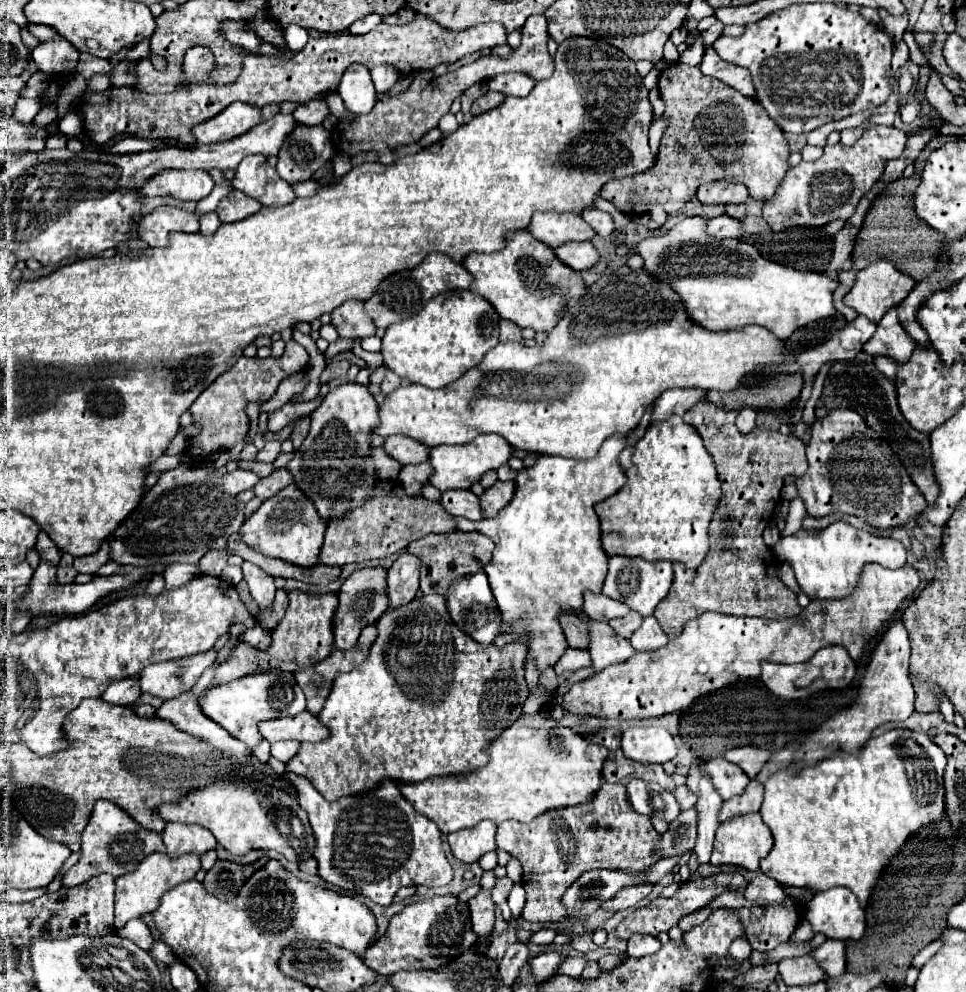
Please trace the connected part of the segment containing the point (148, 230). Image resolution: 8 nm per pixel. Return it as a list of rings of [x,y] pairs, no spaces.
[[[158,206],[154,212],[140,218],[138,236],[148,246],[166,246],[168,234],[178,232],[198,232],[200,224],[194,212],[186,212],[176,206]]]

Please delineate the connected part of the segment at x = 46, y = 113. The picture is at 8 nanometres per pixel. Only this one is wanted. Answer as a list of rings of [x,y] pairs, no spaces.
[[[46,106],[46,108],[42,108],[42,110],[36,114],[34,124],[40,126],[40,128],[48,128],[48,124],[52,124],[54,120],[56,120],[56,108]]]

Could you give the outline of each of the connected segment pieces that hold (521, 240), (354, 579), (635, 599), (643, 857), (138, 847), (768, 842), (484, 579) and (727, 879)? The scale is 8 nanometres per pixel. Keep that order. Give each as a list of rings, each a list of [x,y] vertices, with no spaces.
[[[526,230],[506,232],[506,246],[498,252],[472,252],[464,258],[464,268],[474,276],[470,290],[484,296],[500,314],[520,328],[534,328],[536,332],[550,332],[562,318],[564,310],[574,306],[586,292],[578,272],[558,262],[554,252],[530,236]]]
[[[376,566],[376,568],[360,568],[354,570],[342,584],[340,594],[338,594],[338,608],[336,608],[336,616],[334,616],[334,648],[340,650],[350,650],[354,648],[360,632],[364,626],[374,624],[382,612],[388,610],[390,600],[388,600],[388,592],[386,592],[386,570],[384,566]]]
[[[612,556],[608,560],[608,574],[606,574],[602,592],[618,602],[624,602],[626,606],[640,612],[642,616],[650,616],[654,608],[660,604],[660,600],[664,600],[666,594],[670,592],[672,582],[674,582],[674,572],[672,572],[672,562],[668,560],[646,562],[642,558]]]
[[[602,782],[602,788],[586,804],[542,812],[542,816],[536,816],[530,824],[518,820],[498,824],[496,846],[522,862],[522,884],[526,888],[522,918],[528,922],[560,922],[566,918],[560,898],[582,872],[592,868],[646,870],[658,860],[652,856],[656,838],[658,832],[650,818],[630,808],[624,784]]]
[[[98,800],[94,804],[92,816],[82,830],[82,848],[80,848],[80,860],[64,874],[62,888],[78,886],[86,882],[88,878],[108,872],[114,878],[132,872],[140,860],[144,860],[152,852],[166,852],[166,846],[162,842],[162,836],[156,832],[150,832],[148,828],[142,828],[136,820],[132,820],[122,808],[118,808],[114,802]]]
[[[760,812],[734,816],[716,830],[712,864],[734,864],[746,870],[758,870],[760,858],[772,850],[772,832],[760,818]]]
[[[484,570],[472,574],[468,578],[454,580],[454,584],[450,586],[450,592],[448,592],[448,610],[450,610],[452,620],[460,626],[460,630],[466,632],[468,636],[472,636],[482,646],[494,644],[494,638],[500,634],[502,614],[498,612],[498,604],[494,602],[494,594],[492,594],[492,588],[488,584],[488,576]]]
[[[720,872],[720,874],[714,874],[714,876],[704,878],[704,882],[702,882],[702,880],[688,880],[688,882],[680,884],[680,888],[676,890],[674,896],[670,896],[670,898],[658,896],[658,898],[654,898],[648,906],[642,906],[642,908],[638,908],[636,912],[632,912],[630,916],[626,916],[626,918],[618,924],[616,932],[618,932],[620,938],[626,938],[626,940],[628,940],[632,934],[636,934],[636,932],[652,934],[652,936],[656,936],[658,932],[668,932],[672,926],[678,924],[678,920],[680,920],[682,916],[692,914],[692,912],[700,910],[702,906],[710,904],[710,900],[712,900],[714,896],[718,896],[724,888],[742,888],[742,890],[744,890],[746,884],[748,884],[746,878],[740,876],[738,872],[728,872],[728,874],[722,874],[722,872]]]

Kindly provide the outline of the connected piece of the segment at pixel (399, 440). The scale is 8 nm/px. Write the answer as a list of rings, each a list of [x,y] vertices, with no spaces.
[[[402,434],[388,436],[384,440],[384,450],[394,460],[398,460],[402,466],[406,466],[406,464],[420,464],[420,462],[426,462],[426,458],[428,458],[428,448],[424,444],[420,444],[414,438],[402,436]]]

